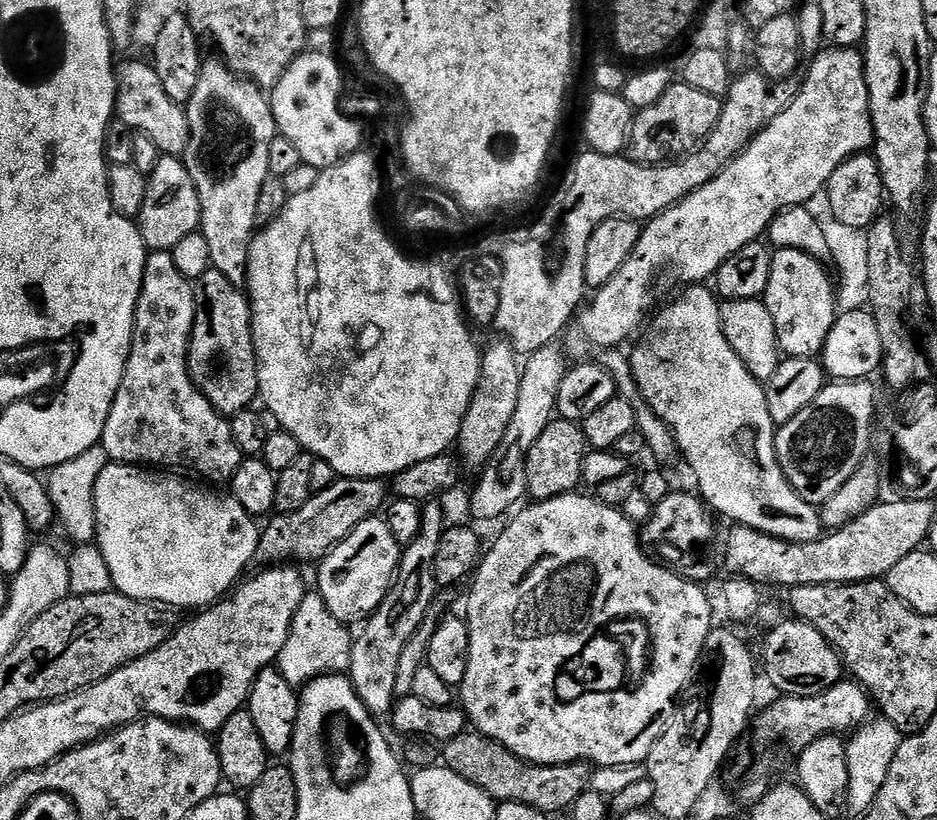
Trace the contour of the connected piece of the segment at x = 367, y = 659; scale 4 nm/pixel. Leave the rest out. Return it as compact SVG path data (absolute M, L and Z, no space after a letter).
M440 502L428 503L432 504L425 503L422 508L422 530L418 530L418 538L414 538L414 542L410 542L403 549L392 588L378 606L378 610L363 621L359 629L361 632L357 631L352 641L352 661L347 675L352 681L352 689L373 718L387 717L391 713L398 699L394 685L397 683L398 662L401 661L403 647L411 641L411 636L438 593L432 567L446 521Z

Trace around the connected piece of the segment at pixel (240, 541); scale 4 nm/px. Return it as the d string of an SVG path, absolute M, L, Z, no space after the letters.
M109 462L102 474L98 474L98 482L94 486L94 544L109 567L112 588L123 596L146 600L172 610L203 610L227 597L237 581L245 575L244 567L256 559L261 529L254 517L242 510L232 495L219 496L216 493L219 491L207 487L195 488L184 480L187 479L164 470L145 470L134 464Z

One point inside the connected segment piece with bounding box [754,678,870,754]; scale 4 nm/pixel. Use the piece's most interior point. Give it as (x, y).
(795, 720)

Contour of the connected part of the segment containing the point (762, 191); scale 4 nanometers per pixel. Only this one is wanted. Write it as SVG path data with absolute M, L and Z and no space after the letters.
M828 46L811 57L809 64L812 65L808 68L808 77L793 95L787 112L779 112L774 122L767 124L748 143L747 148L743 148L710 182L706 182L706 186L694 190L694 194L678 201L664 212L659 212L654 219L643 225L638 246L634 246L634 254L630 254L622 270L618 270L618 274L614 274L610 282L595 289L593 296L596 297L593 298L592 305L590 300L575 321L574 328L580 331L581 338L590 347L602 348L601 350L619 349L623 340L630 339L632 335L635 337L645 327L653 311L656 287L660 283L670 283L672 276L681 280L681 285L684 286L711 281L718 269L731 256L738 254L742 246L757 243L780 212L806 205L814 194L827 189L828 179L834 174L834 170L838 170L838 166L842 166L842 162L852 156L867 153L873 147L870 94L866 86L863 51Z

